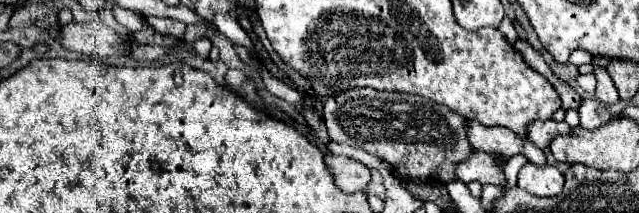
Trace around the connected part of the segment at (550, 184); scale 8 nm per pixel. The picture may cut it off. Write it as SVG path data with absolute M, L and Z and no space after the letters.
M526 163L518 173L518 187L536 197L558 195L564 187L564 175L554 165L534 167Z

